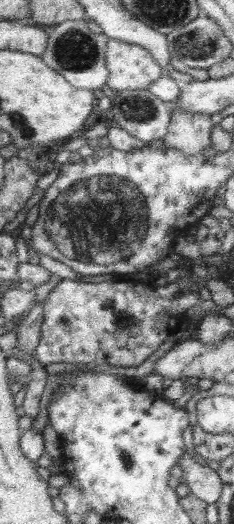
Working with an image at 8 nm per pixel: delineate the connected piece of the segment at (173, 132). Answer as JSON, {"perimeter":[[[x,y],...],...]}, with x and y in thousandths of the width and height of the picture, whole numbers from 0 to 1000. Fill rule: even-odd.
{"perimeter":[[[782,208],[735,214],[735,237],[701,275],[714,281],[756,282],[799,298],[850,298],[885,282],[915,279],[919,233],[902,221],[876,218],[816,218]]]}

